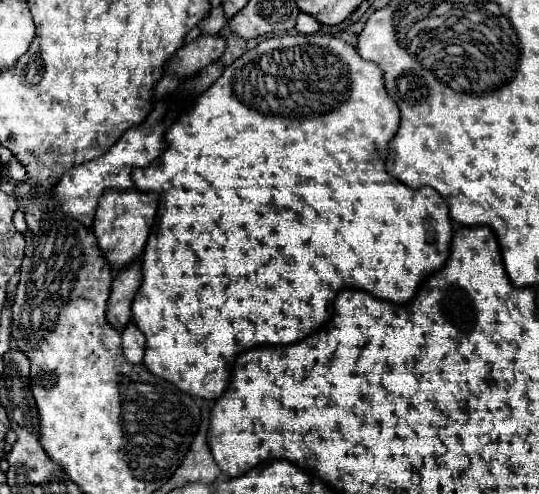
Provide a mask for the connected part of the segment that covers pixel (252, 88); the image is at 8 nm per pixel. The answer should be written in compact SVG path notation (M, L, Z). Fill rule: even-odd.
M295 34L295 36L281 36L281 38L269 38L269 40L263 40L259 42L255 48L247 50L241 58L237 58L231 66L225 68L223 76L207 90L203 92L197 102L193 104L193 108L187 112L187 116L173 124L167 132L167 140L169 140L169 146L167 150L159 156L159 160L155 164L151 164L149 168L137 168L133 172L133 182L139 190L151 190L151 192L159 192L161 194L161 210L159 210L159 220L157 220L157 232L153 232L147 240L147 246L145 246L145 254L143 254L143 284L133 300L133 320L137 324L137 328L145 334L147 338L147 346L145 346L145 360L143 364L147 366L147 370L153 374L153 376L159 376L159 378L165 378L167 382L173 382L181 392L185 394L193 394L193 396L199 396L199 398L207 398L207 400L217 400L227 384L229 384L229 378L231 378L231 372L233 372L233 362L237 358L237 354L245 352L245 350L251 350L253 346L267 346L267 344L293 344L293 342L299 342L301 338L305 338L305 334L313 334L313 330L317 330L317 326L323 326L331 316L333 316L333 298L345 290L345 288L357 288L357 290L365 290L381 300L389 300L389 302L397 302L397 304L405 304L409 300L413 300L413 296L417 294L417 286L421 286L421 282L425 278L429 278L431 274L435 274L437 270L441 270L441 266L447 262L449 258L449 250L451 250L451 238L453 238L453 224L451 224L451 218L449 218L449 206L447 202L441 198L441 194L437 194L437 190L431 190L431 188L419 188L419 190L411 190L409 186L401 184L399 180L395 180L393 176L387 174L385 170L385 158L387 158L387 152L389 152L389 142L393 140L393 136L397 134L399 130L399 108L397 104L393 102L393 98L389 98L387 90L385 90L385 84L383 84L383 70L369 62L369 60L363 60L359 54L357 54L357 48L347 44L345 40L341 38L335 38L335 36L325 36L325 34L313 34L313 36L301 36L301 34ZM241 70L241 78L243 78L243 84L237 86L235 84L235 78Z

